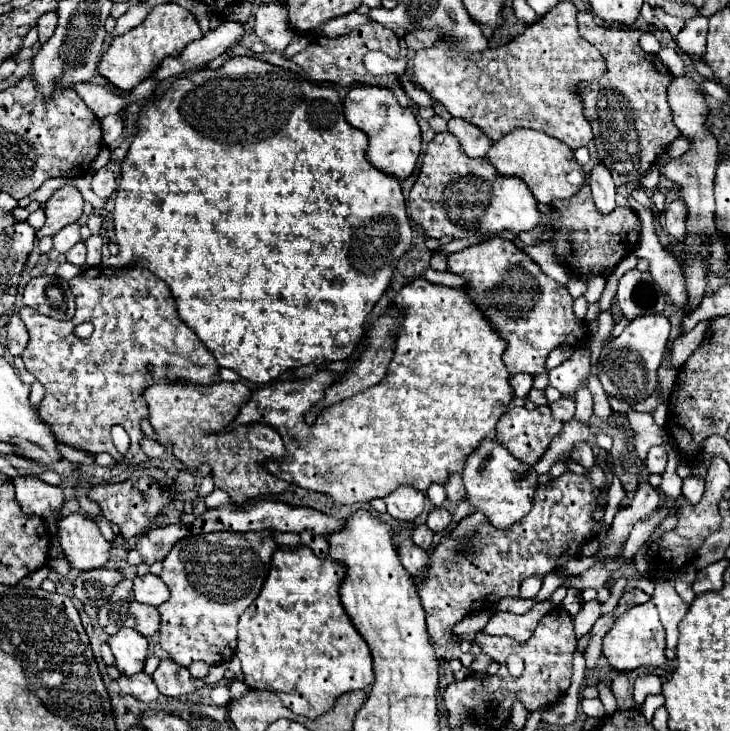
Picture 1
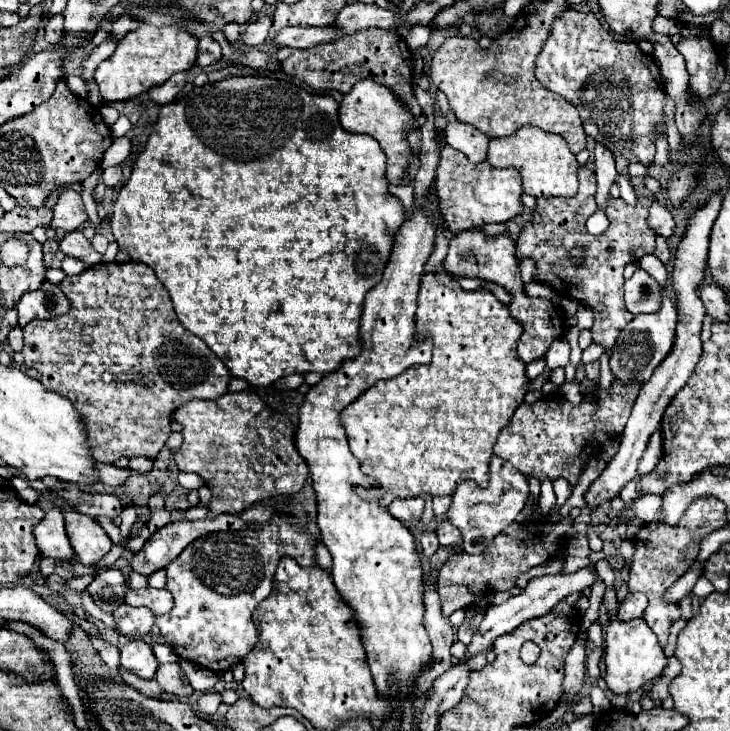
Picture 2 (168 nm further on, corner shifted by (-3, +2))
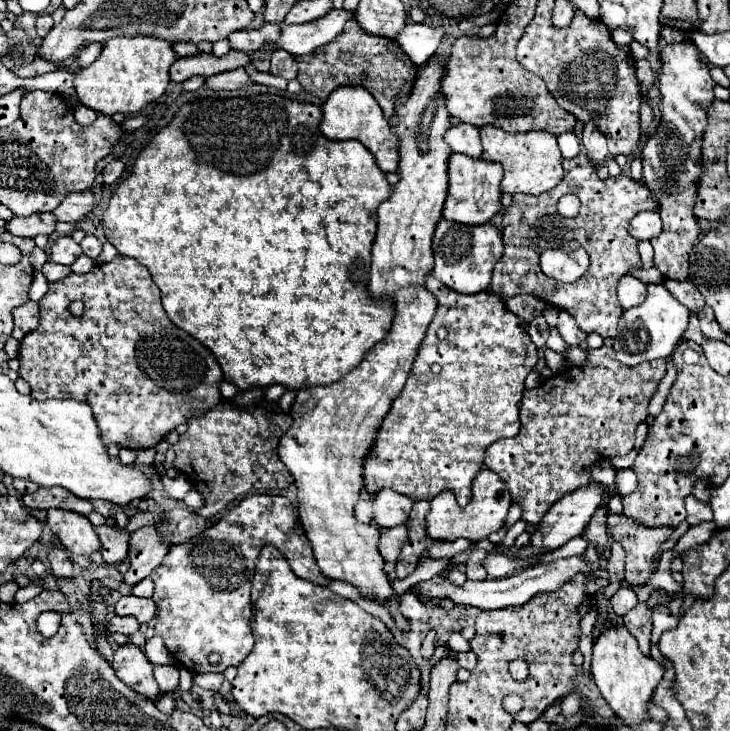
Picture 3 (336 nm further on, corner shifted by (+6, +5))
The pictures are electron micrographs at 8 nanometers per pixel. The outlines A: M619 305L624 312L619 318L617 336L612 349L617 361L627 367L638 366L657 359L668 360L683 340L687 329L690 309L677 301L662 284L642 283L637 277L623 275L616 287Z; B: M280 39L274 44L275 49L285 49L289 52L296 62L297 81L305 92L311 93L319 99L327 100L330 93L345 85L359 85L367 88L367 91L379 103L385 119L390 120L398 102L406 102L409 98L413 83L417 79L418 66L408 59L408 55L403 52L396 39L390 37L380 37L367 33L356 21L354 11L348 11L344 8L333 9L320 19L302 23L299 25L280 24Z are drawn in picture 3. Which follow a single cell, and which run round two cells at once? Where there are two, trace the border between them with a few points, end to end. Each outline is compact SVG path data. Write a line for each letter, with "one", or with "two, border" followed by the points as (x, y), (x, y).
A: two, border (646, 285), (646, 297), (638, 305), (624, 310)
B: two, border (355, 20), (348, 21), (336, 38), (305, 54), (293, 57)

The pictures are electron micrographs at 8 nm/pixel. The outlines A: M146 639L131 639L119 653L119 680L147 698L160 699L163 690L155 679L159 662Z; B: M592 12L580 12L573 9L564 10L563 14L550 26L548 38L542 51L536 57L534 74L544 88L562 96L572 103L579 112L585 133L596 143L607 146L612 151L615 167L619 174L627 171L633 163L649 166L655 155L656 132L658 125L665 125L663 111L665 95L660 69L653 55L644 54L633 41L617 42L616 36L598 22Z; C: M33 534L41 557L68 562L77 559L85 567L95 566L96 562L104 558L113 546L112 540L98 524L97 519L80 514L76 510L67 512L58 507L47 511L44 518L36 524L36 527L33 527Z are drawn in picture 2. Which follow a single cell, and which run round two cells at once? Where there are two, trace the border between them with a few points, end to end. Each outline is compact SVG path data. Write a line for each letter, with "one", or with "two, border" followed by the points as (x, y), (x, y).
A: two, border (119, 665), (121, 664), (128, 671), (141, 678), (154, 678)
B: one
C: two, border (64, 511), (62, 514), (65, 533), (75, 559)

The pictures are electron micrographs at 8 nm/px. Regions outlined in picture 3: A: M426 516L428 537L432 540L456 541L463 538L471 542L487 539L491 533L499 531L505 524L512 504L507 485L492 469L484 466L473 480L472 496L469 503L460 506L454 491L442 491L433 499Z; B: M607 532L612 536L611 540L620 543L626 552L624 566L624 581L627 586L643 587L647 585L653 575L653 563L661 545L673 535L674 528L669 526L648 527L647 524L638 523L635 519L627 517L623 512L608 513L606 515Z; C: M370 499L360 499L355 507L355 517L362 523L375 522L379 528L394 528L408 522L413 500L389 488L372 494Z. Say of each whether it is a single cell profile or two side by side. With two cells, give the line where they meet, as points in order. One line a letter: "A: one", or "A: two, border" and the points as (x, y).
A: one
B: one
C: one

